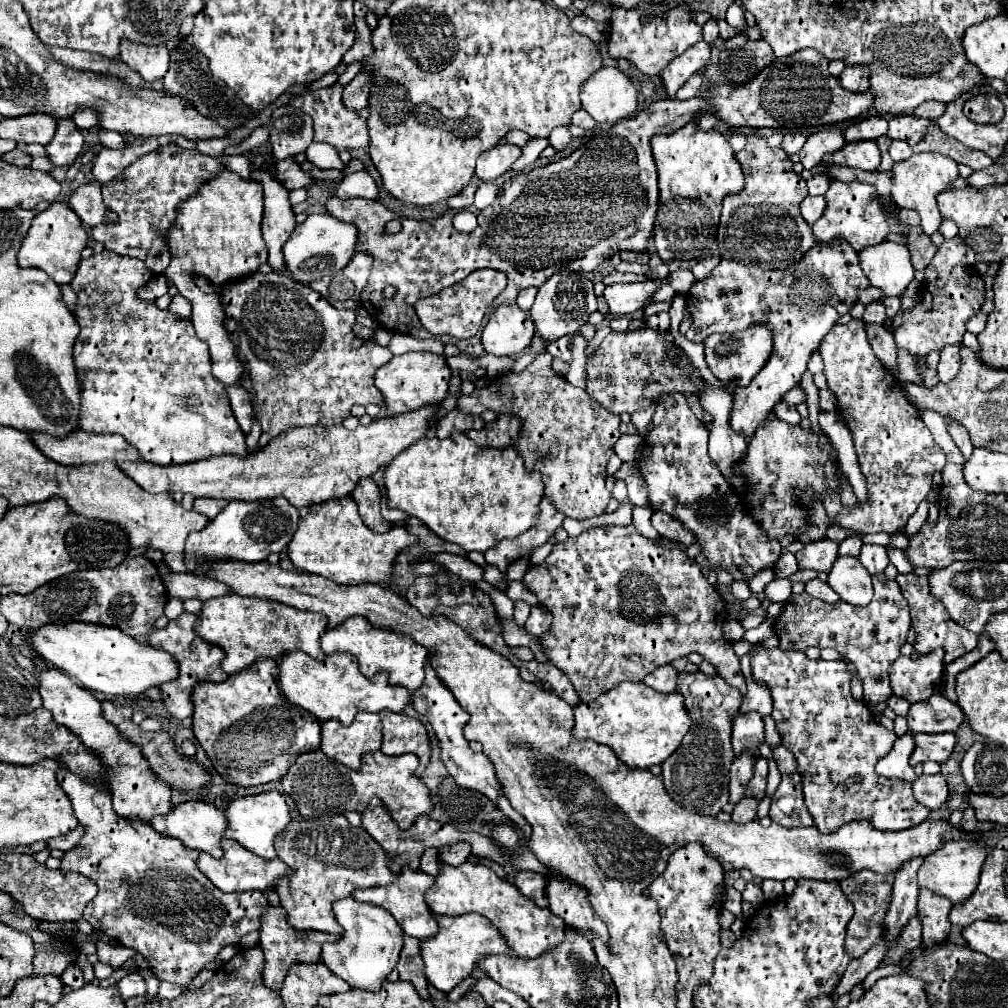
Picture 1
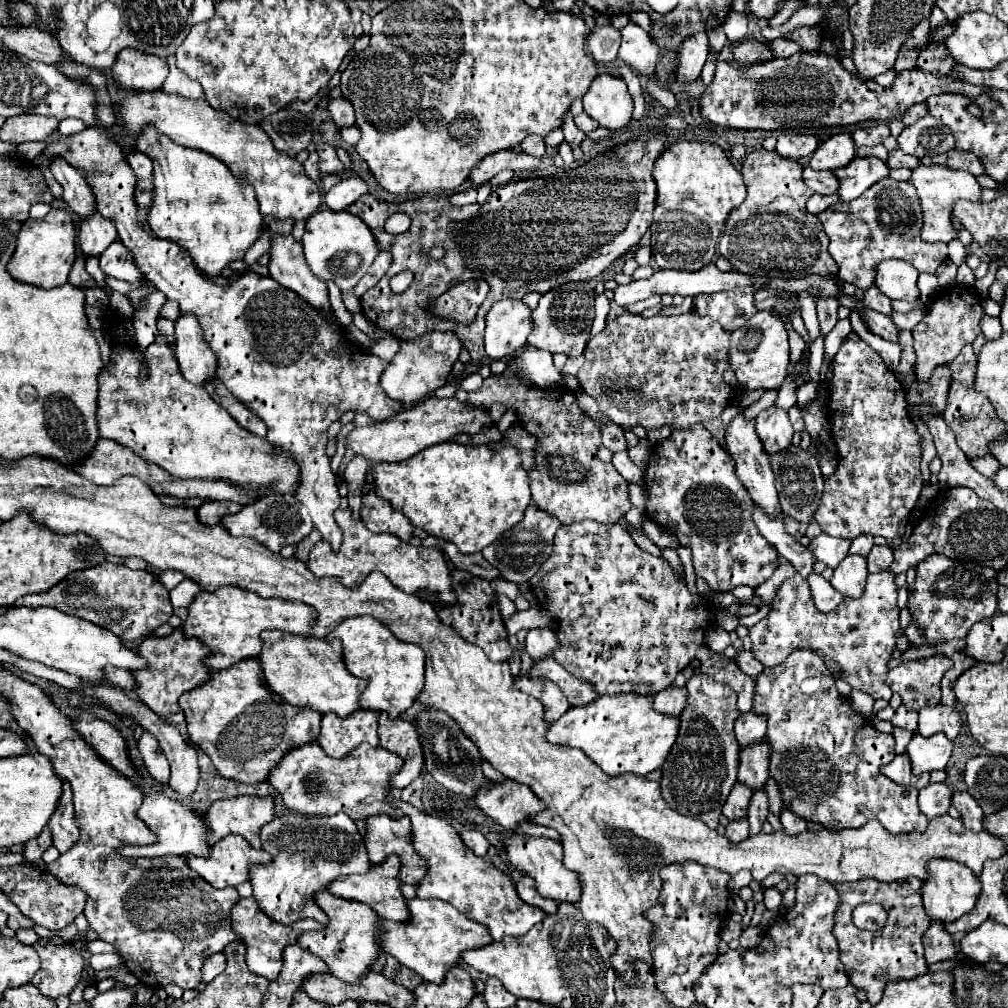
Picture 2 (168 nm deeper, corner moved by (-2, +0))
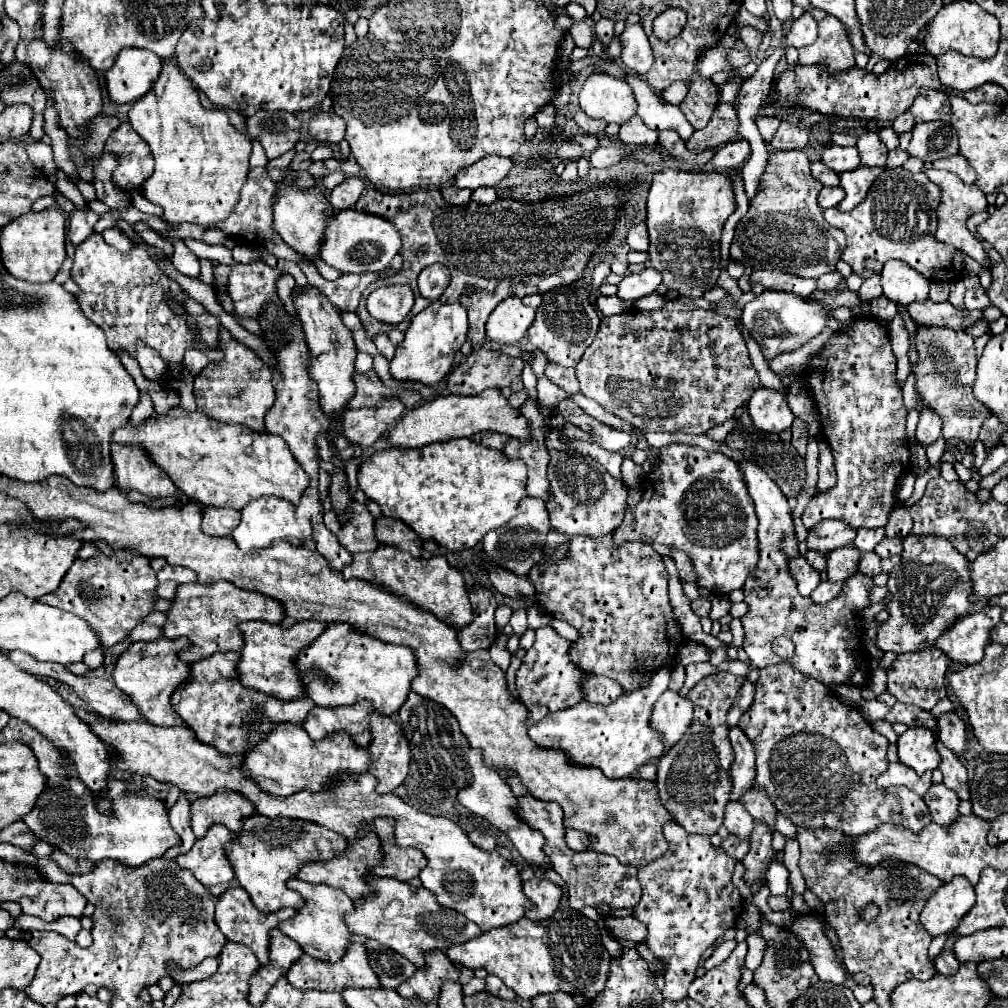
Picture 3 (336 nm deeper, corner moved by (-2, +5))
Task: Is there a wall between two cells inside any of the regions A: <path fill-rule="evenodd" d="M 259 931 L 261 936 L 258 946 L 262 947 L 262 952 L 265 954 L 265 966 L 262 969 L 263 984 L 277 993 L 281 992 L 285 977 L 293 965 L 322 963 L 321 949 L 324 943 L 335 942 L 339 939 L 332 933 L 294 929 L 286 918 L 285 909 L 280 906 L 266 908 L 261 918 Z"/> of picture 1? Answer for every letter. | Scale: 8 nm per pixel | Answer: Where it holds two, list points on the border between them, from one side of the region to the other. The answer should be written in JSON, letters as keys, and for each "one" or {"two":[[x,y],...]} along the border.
{"A":"one"}

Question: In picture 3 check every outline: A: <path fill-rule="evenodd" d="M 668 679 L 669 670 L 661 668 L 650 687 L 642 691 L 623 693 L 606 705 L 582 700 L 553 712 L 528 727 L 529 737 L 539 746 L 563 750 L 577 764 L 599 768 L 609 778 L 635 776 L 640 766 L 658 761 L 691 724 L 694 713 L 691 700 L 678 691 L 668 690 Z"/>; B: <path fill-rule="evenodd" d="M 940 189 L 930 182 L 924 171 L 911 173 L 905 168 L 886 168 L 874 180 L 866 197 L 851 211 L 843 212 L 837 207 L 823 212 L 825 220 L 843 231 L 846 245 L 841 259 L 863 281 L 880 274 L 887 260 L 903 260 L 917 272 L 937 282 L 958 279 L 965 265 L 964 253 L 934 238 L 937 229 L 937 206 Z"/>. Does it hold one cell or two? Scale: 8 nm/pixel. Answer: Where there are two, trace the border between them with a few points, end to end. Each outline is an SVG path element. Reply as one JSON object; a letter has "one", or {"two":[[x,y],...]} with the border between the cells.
{"A":{"two":[[667,689],[654,701],[649,720],[662,734],[662,743],[665,750]]},"B":"one"}

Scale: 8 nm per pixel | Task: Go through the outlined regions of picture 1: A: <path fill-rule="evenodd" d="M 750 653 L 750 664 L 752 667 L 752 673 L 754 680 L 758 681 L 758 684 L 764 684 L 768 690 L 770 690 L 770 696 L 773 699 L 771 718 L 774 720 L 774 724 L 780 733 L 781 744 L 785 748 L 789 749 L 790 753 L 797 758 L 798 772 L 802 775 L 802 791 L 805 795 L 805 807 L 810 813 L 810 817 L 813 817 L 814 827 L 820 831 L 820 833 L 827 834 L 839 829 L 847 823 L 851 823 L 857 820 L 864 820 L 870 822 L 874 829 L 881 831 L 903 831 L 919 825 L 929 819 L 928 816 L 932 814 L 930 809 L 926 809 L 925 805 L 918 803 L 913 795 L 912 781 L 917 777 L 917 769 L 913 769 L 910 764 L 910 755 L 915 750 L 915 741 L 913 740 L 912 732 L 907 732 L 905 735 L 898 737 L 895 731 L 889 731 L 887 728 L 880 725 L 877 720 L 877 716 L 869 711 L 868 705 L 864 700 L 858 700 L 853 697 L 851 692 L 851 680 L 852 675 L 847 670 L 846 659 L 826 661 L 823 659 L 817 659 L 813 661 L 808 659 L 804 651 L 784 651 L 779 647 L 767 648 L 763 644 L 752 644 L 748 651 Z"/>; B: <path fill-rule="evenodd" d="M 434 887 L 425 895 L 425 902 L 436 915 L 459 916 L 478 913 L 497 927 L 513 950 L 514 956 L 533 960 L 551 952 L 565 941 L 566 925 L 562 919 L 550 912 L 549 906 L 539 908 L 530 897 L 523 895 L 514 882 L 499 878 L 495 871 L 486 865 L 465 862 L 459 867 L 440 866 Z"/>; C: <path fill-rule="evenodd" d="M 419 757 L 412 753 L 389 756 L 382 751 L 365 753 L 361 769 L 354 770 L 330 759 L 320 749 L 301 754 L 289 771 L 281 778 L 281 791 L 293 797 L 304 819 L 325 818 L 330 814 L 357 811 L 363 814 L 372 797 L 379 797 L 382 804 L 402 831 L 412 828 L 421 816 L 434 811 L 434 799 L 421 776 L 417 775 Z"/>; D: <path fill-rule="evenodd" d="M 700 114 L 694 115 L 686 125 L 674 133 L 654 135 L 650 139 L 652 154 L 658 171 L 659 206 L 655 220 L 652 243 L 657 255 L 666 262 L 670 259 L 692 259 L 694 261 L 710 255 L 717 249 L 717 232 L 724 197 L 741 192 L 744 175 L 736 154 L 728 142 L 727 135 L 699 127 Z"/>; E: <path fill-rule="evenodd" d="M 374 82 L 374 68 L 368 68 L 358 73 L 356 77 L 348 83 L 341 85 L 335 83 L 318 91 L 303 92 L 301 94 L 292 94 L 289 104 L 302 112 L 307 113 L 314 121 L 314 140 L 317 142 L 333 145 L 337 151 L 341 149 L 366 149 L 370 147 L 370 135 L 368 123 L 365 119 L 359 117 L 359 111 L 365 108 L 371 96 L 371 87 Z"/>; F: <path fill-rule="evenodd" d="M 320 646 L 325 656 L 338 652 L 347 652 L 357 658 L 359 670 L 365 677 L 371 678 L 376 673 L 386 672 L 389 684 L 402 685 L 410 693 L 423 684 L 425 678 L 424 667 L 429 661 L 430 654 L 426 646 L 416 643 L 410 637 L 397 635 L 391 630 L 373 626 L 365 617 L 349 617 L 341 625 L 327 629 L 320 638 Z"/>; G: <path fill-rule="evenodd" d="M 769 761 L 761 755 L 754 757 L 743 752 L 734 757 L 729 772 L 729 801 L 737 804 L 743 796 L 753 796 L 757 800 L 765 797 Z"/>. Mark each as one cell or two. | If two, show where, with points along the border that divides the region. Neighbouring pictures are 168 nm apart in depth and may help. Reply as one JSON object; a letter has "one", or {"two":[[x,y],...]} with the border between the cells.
{"A":{"two":[[897,736],[892,747],[873,768],[882,776],[911,782]]},"B":"one","C":"one","D":"one","E":{"two":[[344,87],[341,93],[341,101],[348,108],[352,108],[357,112]]},"F":"one","G":{"two":[[755,757],[753,770],[745,787],[746,795]]}}

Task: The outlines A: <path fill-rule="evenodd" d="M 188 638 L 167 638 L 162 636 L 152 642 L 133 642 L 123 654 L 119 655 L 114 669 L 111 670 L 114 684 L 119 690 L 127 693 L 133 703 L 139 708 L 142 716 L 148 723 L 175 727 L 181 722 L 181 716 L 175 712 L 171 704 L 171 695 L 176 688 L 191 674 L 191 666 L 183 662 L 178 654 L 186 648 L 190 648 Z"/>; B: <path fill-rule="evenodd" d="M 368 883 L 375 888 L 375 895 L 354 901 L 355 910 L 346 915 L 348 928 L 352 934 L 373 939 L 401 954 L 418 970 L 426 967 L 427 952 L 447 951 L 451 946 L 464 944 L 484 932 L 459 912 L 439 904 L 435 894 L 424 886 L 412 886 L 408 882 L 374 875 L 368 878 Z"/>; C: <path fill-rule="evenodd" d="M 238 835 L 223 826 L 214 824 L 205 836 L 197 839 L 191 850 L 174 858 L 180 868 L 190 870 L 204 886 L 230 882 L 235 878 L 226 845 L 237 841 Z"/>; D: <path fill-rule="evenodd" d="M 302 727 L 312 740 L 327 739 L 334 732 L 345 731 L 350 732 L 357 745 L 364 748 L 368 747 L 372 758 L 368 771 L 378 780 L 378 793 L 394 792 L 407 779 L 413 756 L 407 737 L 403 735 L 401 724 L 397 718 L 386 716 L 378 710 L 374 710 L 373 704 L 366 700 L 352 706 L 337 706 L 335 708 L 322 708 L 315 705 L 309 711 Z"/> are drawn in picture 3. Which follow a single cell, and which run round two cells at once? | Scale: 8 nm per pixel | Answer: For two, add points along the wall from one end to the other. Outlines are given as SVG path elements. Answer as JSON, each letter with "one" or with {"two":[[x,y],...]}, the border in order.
{"A":"one","B":"one","C":"one","D":{"two":[[374,710],[369,715],[371,738],[368,746]]}}

